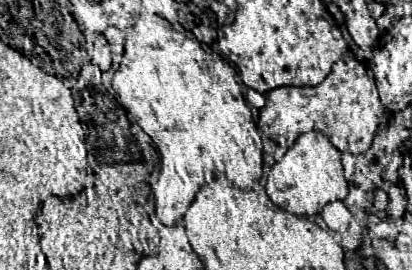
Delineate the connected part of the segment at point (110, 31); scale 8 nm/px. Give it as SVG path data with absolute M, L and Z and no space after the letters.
M108 27L108 29L104 31L104 35L106 35L106 39L108 39L110 47L112 47L112 53L118 55L118 57L122 57L122 49L124 49L124 33L122 33L120 29L116 29L116 27Z

